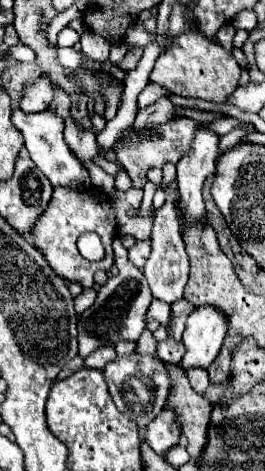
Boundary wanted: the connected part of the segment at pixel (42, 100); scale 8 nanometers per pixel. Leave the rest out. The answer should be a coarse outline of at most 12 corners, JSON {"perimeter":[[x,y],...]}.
{"perimeter":[[43,75],[25,85],[19,109],[45,111],[53,99],[51,81]]}

